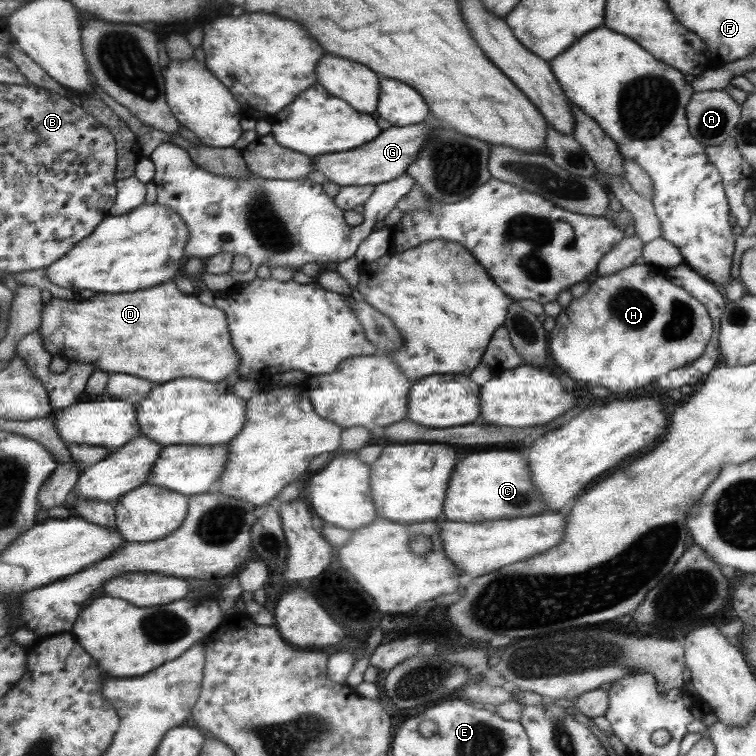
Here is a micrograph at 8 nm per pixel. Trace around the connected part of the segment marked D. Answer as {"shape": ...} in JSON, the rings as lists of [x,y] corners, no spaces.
{"shape":[[[174,282],[154,286],[136,294],[96,294],[84,302],[70,302],[52,298],[42,308],[42,324],[38,333],[43,335],[48,353],[60,354],[68,362],[92,362],[104,372],[132,374],[150,382],[170,382],[182,376],[222,382],[230,374],[238,374],[240,357],[231,339],[227,314],[220,308],[206,306],[194,296],[182,294]]]}

